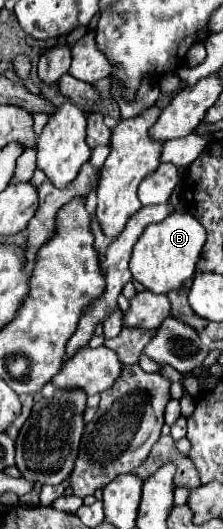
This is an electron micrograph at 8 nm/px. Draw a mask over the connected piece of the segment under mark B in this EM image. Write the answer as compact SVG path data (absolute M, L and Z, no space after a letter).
M175 211L161 223L151 223L143 229L129 261L133 279L151 293L169 293L173 289L179 289L183 281L195 273L195 265L203 245L205 229L199 225L199 221L191 213Z

